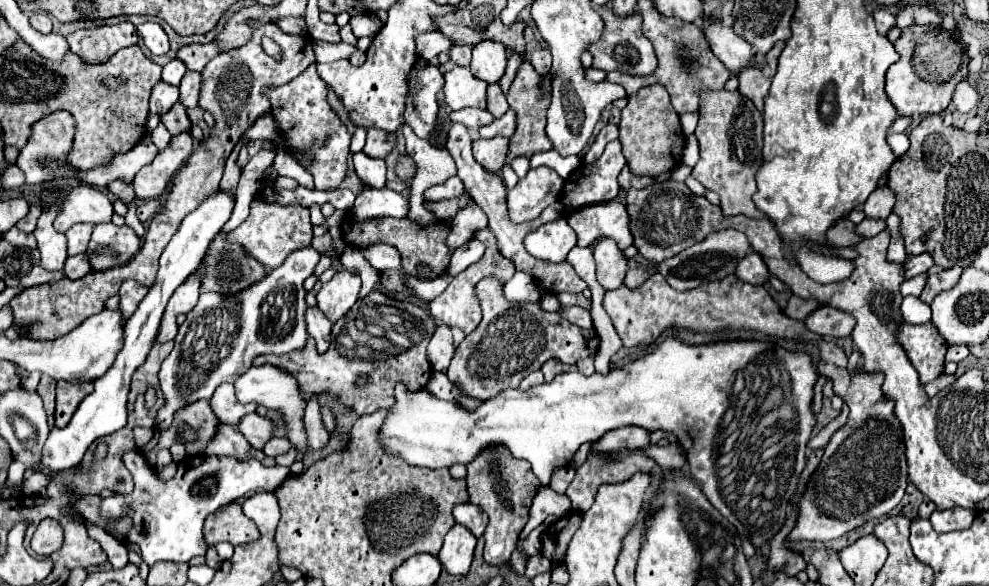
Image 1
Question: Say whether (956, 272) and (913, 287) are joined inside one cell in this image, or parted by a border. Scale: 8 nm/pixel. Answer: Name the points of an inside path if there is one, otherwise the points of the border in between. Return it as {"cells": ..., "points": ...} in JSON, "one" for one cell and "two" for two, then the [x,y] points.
{"cells":"two","points":[[920,297],[920,294],[922,293],[922,290],[924,289],[924,286],[927,282],[927,276]]}

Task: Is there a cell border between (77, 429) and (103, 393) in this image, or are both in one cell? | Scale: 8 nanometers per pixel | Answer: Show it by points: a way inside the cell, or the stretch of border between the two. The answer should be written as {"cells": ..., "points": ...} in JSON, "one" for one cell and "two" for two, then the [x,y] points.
{"cells":"one","points":[[91,411]]}

